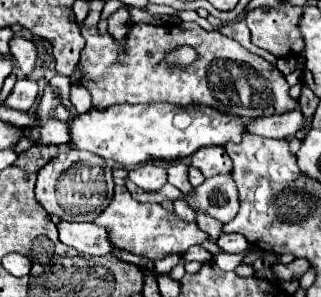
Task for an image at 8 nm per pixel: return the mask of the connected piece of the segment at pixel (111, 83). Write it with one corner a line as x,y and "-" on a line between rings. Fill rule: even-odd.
179,22
179,24
167,24
167,26
155,26
155,24
133,24
129,34
123,42
117,42
109,32
99,34
97,26
93,28
81,28
81,34
85,38
85,48
81,52
79,70
83,74
81,84
89,90
93,98
93,106
99,110
105,110
113,104
153,104
153,102
171,102
179,106
187,104
207,104
221,110
231,110
243,120
247,118
259,118
259,116
273,116
283,114
287,110
297,108
297,100
289,96
289,84
285,76
275,68
275,64
267,62
265,58
251,54
247,48
237,44
235,40
227,36
219,36
213,30
201,28
197,22
-
179,46
191,46
197,52
197,60
189,66
169,66
165,56
179,48

